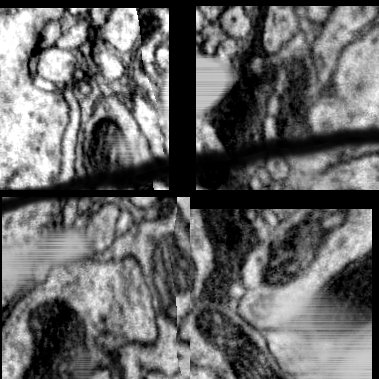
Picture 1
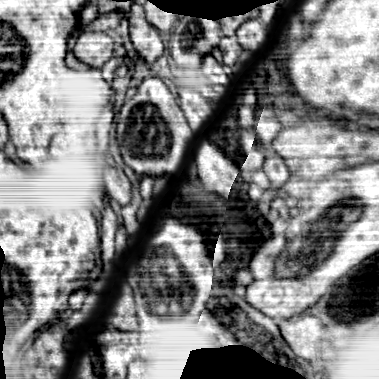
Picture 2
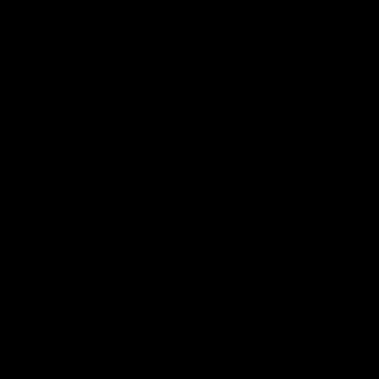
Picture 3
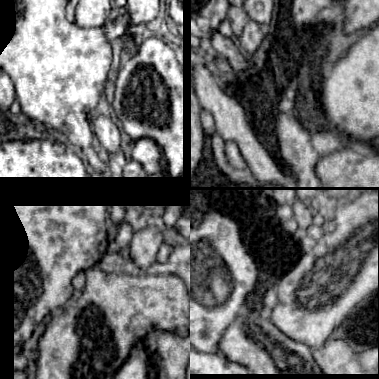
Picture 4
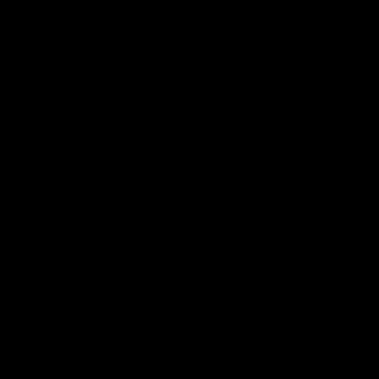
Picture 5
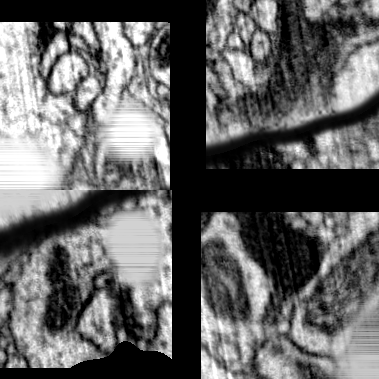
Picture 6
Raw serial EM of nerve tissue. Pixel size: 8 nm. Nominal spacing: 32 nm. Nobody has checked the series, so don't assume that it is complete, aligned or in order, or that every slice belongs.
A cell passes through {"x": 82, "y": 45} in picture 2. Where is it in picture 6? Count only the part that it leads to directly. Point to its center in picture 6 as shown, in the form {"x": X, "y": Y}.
{"x": 65, "y": 77}

